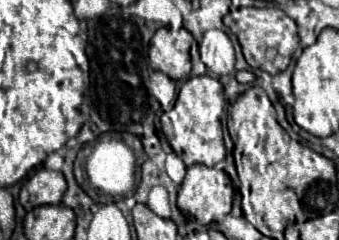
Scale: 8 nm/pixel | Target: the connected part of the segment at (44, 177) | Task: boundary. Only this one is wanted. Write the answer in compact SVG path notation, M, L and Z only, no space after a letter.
M48 168L36 170L36 174L22 186L20 204L26 210L44 204L60 204L66 192L66 180L62 172L54 172Z

